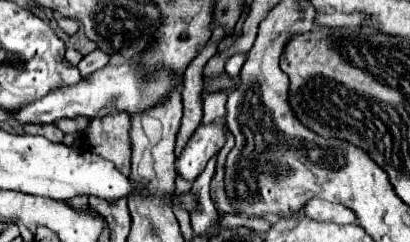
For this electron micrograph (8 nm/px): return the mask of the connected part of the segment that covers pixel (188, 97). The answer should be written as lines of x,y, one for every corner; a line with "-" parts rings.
210,43
205,46
192,58
184,72
184,90
182,90
182,104
184,104
184,116
182,116
182,126
177,134
175,155
178,157
190,136
194,134
196,126
202,122
202,68
206,62
216,54
218,43

